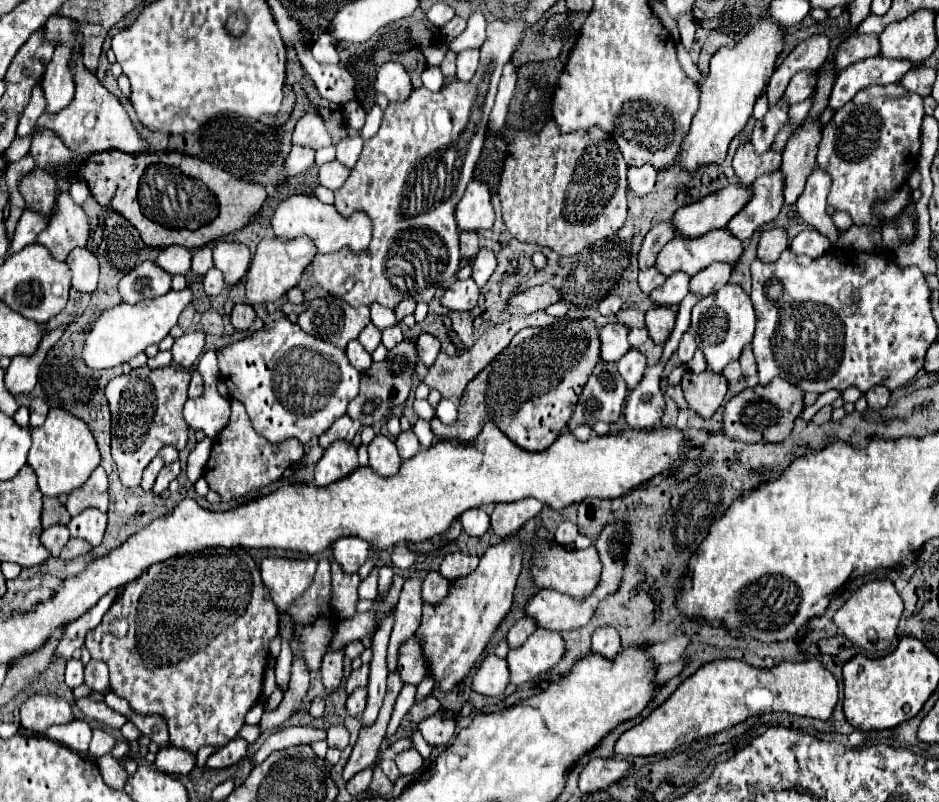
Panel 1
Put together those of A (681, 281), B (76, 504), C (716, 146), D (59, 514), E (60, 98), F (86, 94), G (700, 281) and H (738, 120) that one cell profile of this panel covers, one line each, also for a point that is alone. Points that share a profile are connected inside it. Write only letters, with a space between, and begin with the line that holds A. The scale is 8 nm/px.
A
B
C H
D
E
F
G

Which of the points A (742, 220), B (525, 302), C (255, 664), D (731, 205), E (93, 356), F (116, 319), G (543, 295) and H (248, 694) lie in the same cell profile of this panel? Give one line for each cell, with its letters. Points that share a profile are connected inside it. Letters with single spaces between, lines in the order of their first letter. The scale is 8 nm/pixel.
A
B G
C H
D
E F

